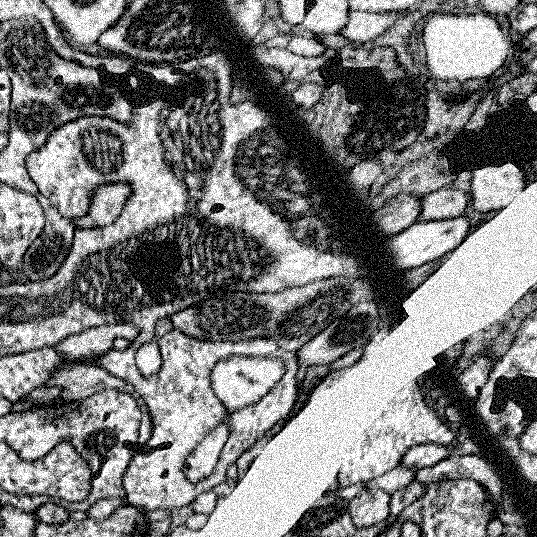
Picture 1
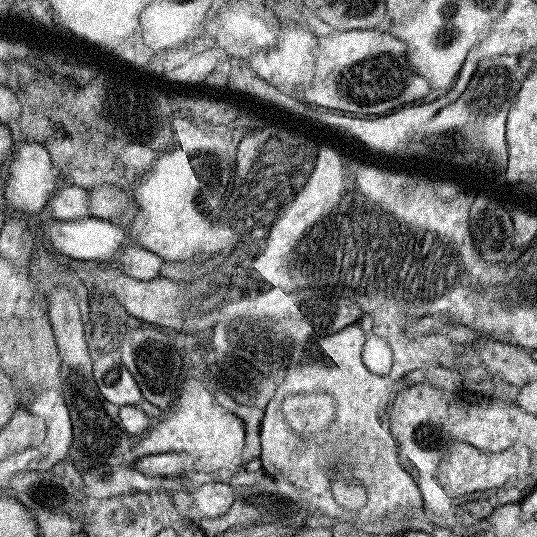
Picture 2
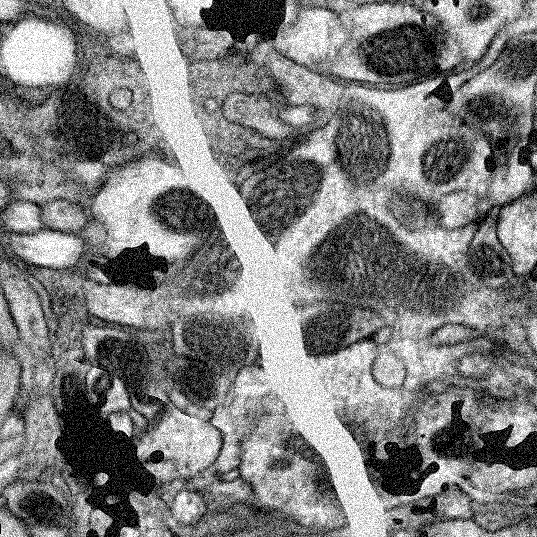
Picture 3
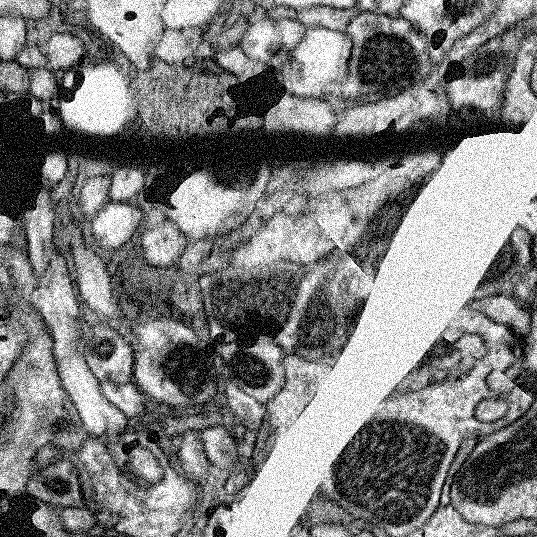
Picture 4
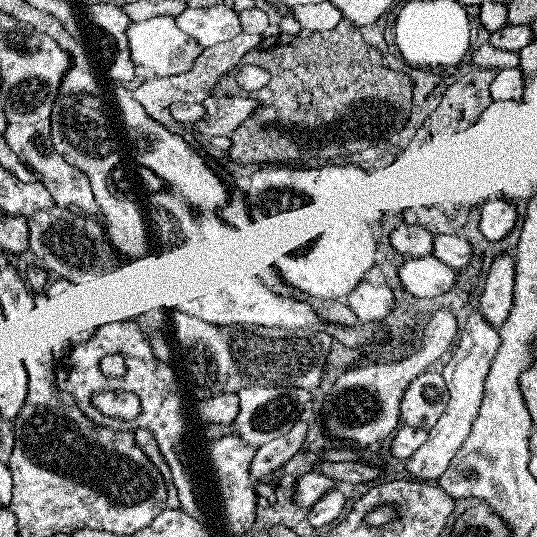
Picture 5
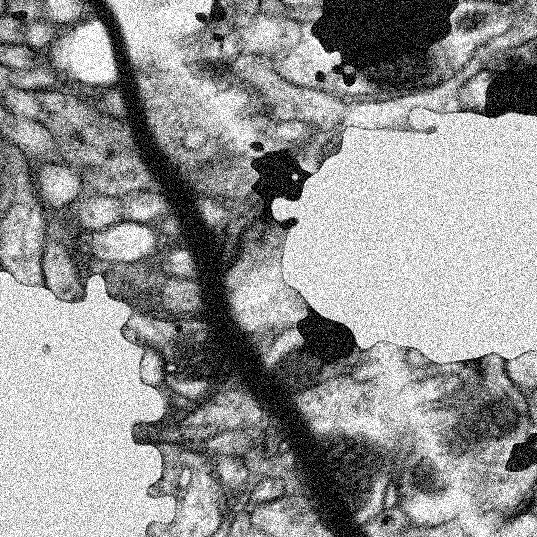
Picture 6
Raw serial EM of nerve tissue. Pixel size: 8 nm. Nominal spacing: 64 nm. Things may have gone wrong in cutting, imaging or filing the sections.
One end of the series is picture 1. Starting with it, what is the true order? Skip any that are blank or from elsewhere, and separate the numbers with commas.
1, 2, 3, 6, 5, 4

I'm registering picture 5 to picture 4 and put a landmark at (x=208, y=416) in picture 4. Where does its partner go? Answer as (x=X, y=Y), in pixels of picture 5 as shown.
(x=313, y=462)

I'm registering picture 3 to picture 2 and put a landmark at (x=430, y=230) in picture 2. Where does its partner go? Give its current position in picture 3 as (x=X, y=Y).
(x=434, y=256)

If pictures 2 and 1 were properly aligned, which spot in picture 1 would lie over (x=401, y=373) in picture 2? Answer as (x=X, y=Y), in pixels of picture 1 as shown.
(x=125, y=378)

